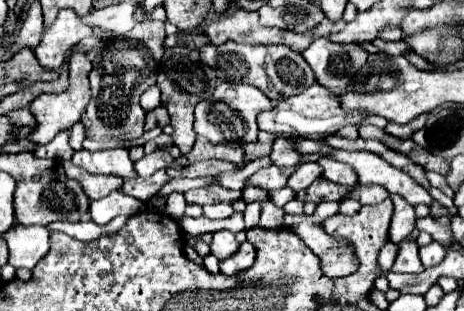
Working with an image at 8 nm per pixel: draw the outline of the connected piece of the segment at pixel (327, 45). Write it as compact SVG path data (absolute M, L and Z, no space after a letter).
M322 37L322 39L316 39L302 53L302 57L312 67L316 81L322 87L326 87L332 93L340 93L348 85L350 75L364 65L364 59L368 59L368 53L356 43L340 45Z

